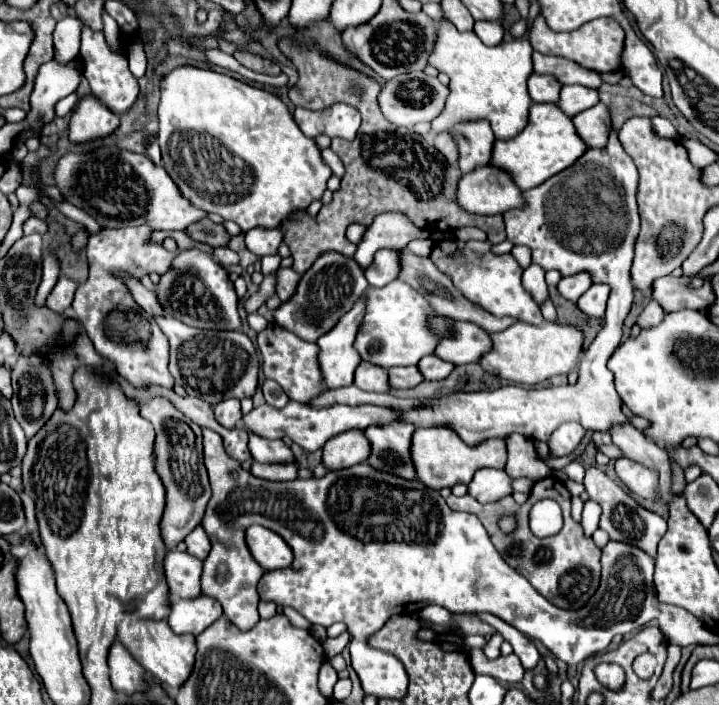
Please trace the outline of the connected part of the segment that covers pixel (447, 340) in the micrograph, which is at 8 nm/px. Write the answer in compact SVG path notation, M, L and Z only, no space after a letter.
M447 318L433 320L433 328L437 334L443 334L443 340L439 342L435 354L441 356L443 360L449 360L455 366L469 364L465 360L477 360L479 362L481 356L485 352L489 352L491 344L493 344L489 332L485 332L483 328L479 328L473 322L451 320L453 336L445 336L445 332L449 332L449 320Z

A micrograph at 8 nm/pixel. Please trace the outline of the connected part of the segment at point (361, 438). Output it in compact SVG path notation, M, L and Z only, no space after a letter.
M349 430L331 438L323 448L323 464L329 470L351 468L369 458L369 440L363 430Z

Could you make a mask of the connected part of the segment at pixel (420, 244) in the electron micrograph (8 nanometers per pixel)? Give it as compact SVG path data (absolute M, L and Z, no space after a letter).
M416 239L411 241L407 248L419 256L428 257L433 249L434 243L430 239Z

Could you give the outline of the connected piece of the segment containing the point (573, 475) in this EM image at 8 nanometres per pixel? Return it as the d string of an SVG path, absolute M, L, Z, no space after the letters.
M569 462L565 468L563 468L563 474L575 482L583 482L583 476L585 476L585 468L579 464L579 462Z

